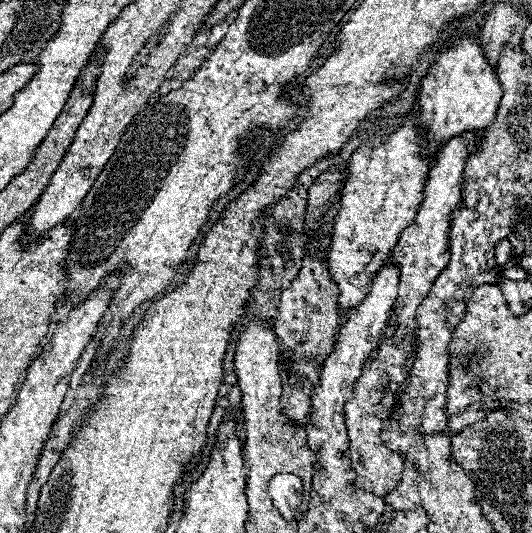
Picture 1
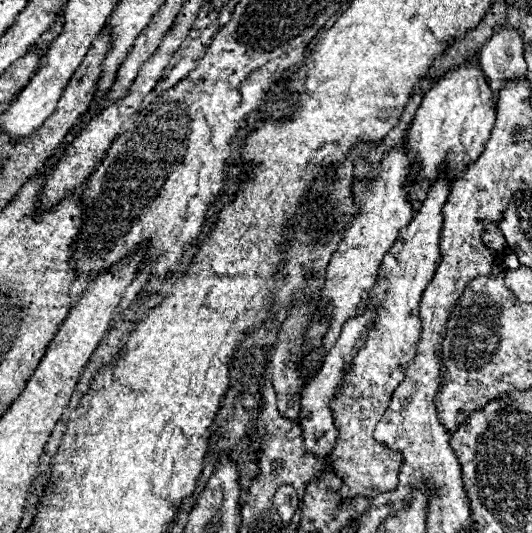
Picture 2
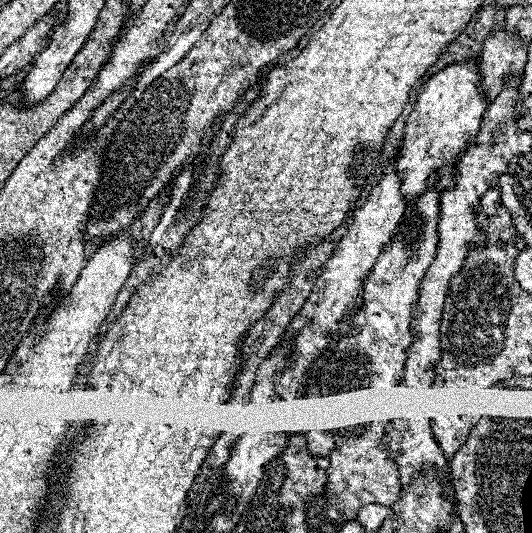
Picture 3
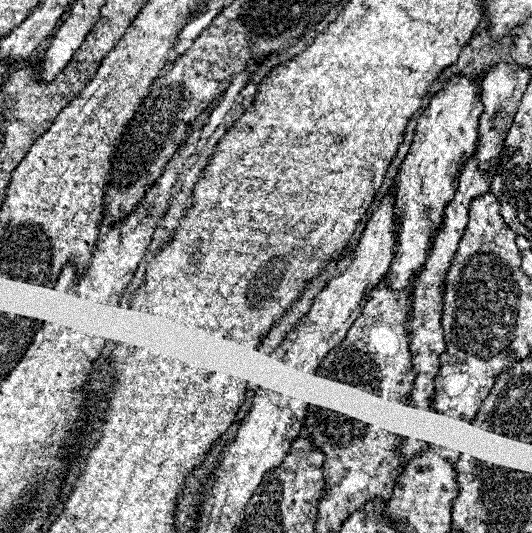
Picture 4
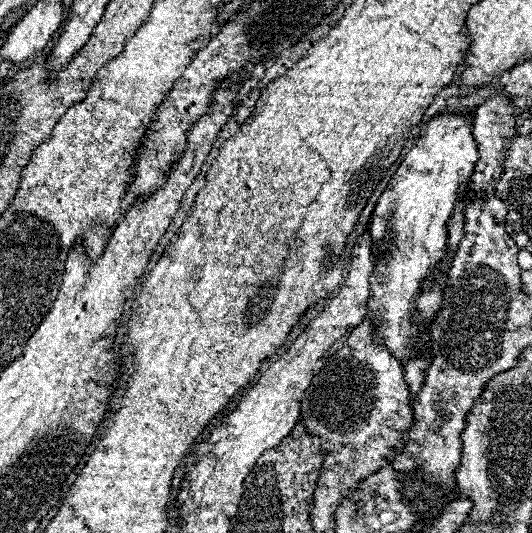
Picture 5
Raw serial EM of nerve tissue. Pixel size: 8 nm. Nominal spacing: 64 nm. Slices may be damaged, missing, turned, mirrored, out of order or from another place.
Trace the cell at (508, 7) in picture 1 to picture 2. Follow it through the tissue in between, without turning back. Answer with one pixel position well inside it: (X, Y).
(503, 58)

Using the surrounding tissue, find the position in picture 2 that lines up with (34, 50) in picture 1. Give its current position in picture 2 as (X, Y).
(31, 49)

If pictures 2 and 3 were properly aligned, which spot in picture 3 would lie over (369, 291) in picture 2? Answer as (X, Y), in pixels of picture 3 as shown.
(370, 273)

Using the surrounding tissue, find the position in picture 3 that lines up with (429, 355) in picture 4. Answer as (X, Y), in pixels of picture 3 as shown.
(422, 360)

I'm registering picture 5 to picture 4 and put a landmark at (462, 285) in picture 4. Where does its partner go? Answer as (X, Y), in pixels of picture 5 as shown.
(453, 305)

